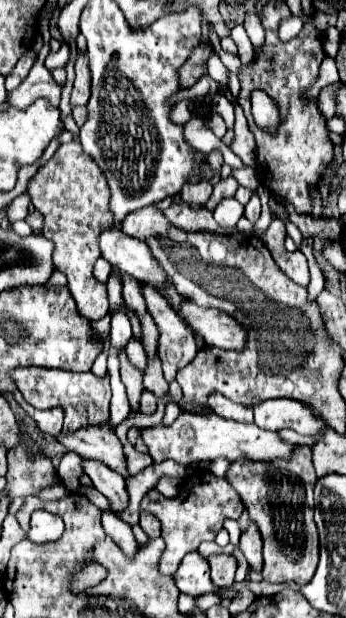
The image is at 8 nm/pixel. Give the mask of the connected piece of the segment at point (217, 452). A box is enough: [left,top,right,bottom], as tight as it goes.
[141,412,293,464]

